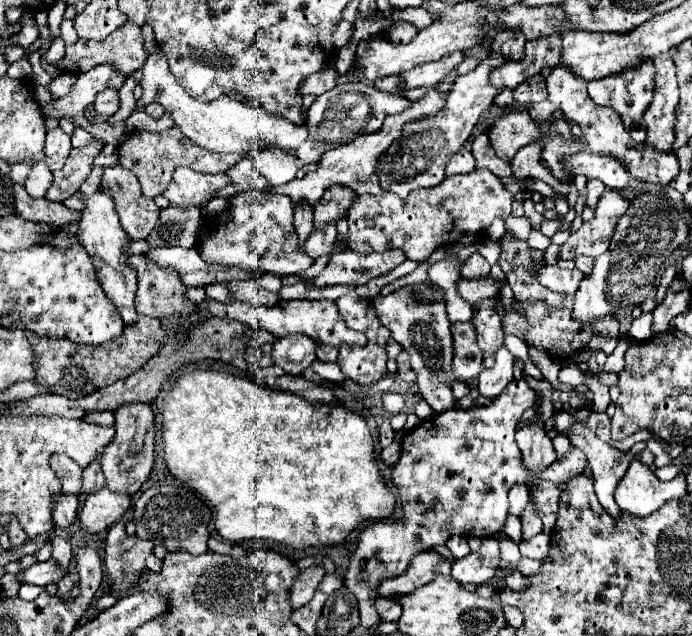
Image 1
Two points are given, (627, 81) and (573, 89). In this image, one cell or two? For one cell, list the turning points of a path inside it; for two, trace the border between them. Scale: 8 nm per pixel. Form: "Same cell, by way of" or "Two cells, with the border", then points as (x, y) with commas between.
Two cells, with the border (587, 83), (587, 91), (590, 98), (598, 106), (613, 108), (614, 112), (621, 116), (622, 124), (630, 132), (632, 138), (637, 143), (645, 143)

